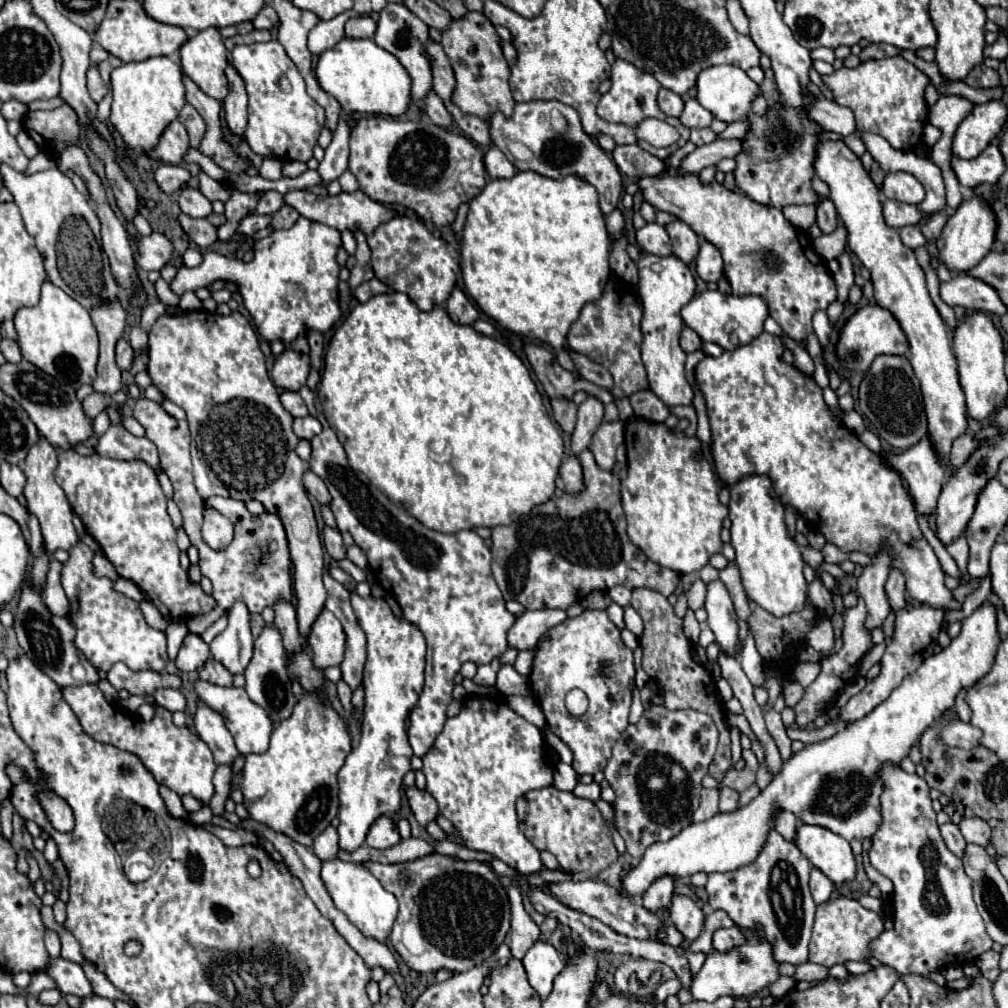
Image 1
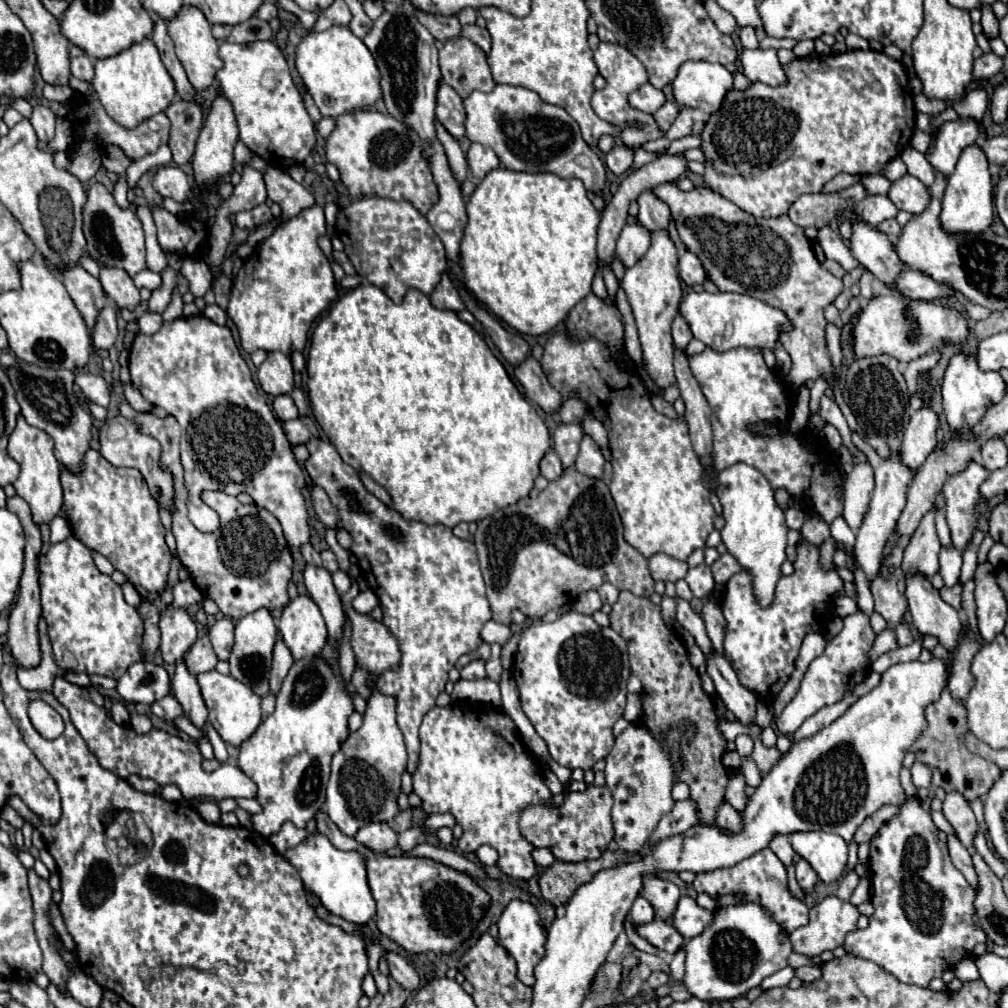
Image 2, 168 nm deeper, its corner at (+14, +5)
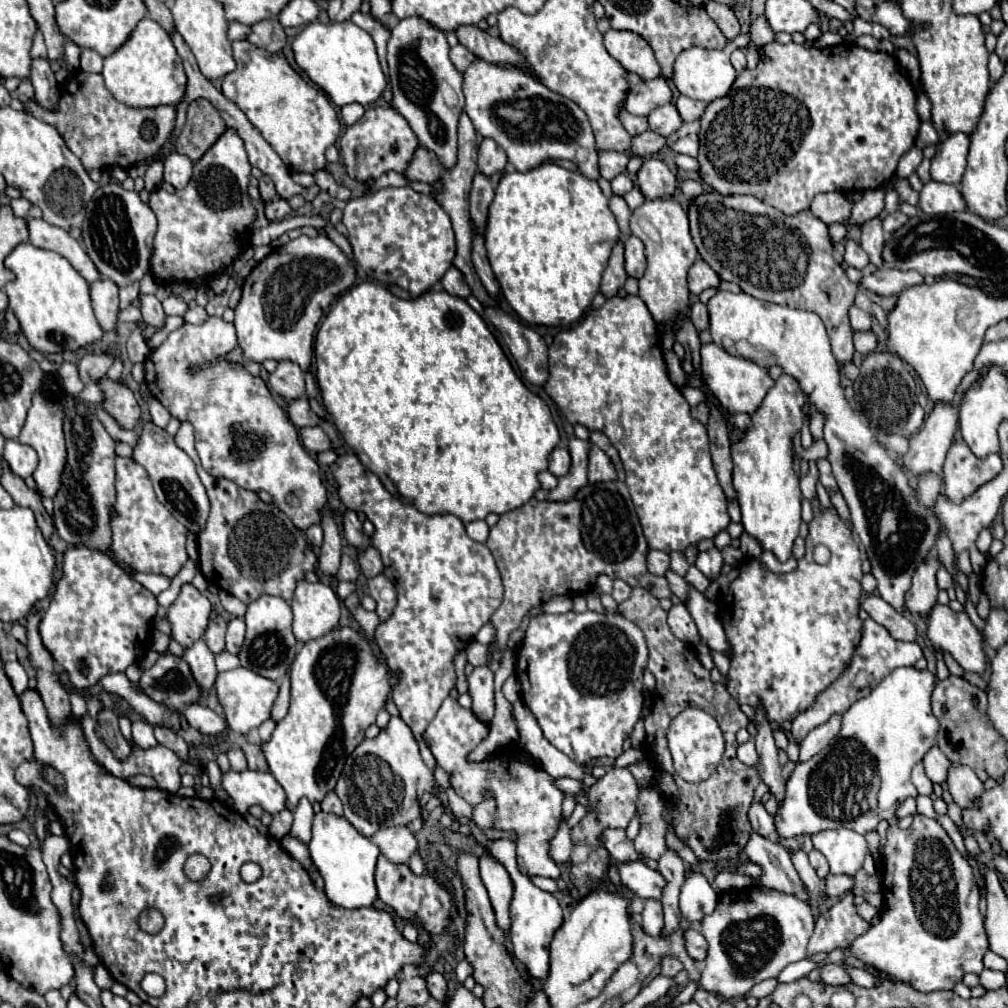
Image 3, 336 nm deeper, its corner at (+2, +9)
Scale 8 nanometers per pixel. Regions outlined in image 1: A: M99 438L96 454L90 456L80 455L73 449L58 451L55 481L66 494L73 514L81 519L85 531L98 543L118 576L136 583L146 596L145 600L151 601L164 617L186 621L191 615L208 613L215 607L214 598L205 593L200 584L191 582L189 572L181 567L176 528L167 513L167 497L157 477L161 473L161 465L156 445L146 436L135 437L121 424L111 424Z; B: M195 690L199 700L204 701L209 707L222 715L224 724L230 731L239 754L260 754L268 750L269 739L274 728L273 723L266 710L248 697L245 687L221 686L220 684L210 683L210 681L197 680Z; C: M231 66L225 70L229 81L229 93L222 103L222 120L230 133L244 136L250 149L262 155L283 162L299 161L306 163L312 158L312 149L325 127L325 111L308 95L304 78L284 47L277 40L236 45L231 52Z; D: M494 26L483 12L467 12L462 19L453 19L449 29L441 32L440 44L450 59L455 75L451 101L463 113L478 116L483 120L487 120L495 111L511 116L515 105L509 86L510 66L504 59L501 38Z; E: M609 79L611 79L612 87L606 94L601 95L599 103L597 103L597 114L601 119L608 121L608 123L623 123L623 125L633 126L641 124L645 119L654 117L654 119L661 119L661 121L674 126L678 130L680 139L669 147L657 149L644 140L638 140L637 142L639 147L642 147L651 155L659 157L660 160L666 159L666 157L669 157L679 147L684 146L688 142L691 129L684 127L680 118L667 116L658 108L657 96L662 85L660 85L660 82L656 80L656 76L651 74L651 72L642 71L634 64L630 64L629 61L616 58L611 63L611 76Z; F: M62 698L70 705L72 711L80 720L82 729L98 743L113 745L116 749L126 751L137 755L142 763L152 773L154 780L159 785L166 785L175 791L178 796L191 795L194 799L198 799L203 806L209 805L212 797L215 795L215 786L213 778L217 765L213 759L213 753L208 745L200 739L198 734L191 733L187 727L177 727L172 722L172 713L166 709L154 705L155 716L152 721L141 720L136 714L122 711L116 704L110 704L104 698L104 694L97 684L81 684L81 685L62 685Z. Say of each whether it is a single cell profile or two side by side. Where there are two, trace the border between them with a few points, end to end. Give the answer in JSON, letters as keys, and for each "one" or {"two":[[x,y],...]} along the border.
{"A":{"two":[[96,454],[99,453],[103,456],[106,455],[120,460],[143,460],[156,474]]},"B":"one","C":{"two":[[231,66],[241,78],[247,96],[247,125],[243,135]]},"D":"one","E":"one","F":"one"}

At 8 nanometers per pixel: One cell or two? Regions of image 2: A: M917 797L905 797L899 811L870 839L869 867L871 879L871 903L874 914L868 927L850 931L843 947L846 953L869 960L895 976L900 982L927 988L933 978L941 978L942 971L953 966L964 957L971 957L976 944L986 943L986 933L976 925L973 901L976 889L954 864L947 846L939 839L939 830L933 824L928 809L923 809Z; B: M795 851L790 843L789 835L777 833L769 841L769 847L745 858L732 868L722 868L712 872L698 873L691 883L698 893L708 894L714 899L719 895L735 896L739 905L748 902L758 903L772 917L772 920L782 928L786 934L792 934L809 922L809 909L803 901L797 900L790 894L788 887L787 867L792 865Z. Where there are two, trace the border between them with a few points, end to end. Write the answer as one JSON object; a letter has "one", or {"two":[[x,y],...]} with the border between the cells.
{"A":"one","B":{"two":[[769,846],[771,851],[787,866]]}}

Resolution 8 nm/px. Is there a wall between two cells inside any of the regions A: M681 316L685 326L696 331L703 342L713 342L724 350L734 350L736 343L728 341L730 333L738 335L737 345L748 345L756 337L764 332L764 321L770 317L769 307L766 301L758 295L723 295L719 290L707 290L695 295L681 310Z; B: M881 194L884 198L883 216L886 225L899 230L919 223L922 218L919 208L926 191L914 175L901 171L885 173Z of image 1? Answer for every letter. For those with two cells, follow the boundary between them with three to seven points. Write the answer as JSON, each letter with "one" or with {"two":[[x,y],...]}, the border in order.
{"A":"one","B":{"two":[[884,199],[899,200],[919,207]]}}

